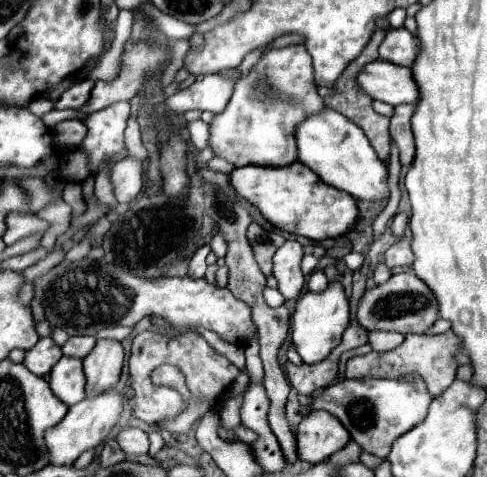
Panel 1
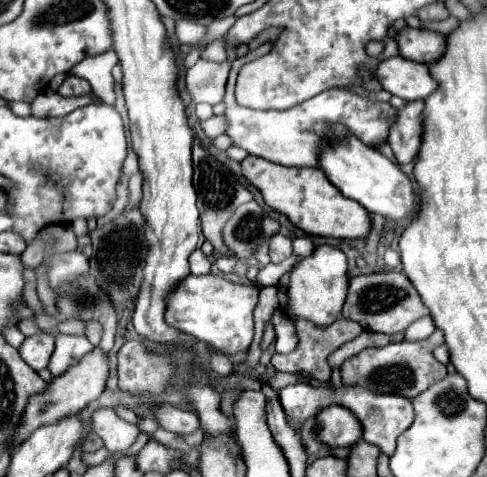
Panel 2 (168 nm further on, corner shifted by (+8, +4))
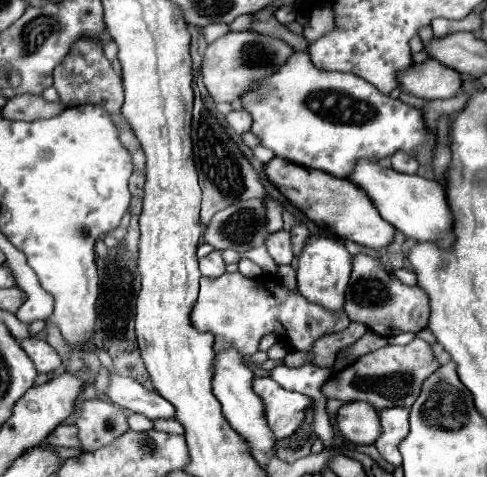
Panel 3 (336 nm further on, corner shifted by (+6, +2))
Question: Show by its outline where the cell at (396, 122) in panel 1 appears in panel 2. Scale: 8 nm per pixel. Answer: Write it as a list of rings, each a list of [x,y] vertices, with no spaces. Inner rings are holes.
[[[422,100],[408,102],[402,110],[396,112],[396,120],[390,126],[388,142],[400,165],[413,162],[418,155],[422,134],[422,110]]]

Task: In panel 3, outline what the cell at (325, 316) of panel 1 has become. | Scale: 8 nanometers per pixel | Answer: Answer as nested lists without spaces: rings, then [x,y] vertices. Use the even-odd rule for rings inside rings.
[[[310,234],[302,254],[298,256],[298,292],[304,294],[304,298],[310,302],[338,312],[344,306],[350,266],[352,256],[340,238],[332,238],[328,234]]]

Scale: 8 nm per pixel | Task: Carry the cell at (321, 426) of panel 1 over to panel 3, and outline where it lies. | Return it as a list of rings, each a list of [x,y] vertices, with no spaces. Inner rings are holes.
[[[348,402],[338,410],[336,426],[342,438],[354,444],[374,444],[382,434],[380,416],[368,402]]]

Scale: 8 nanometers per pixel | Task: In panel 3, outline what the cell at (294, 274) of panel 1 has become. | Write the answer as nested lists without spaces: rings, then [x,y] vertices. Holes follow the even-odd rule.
[[[286,230],[266,234],[264,244],[266,244],[266,248],[268,248],[268,254],[274,258],[274,262],[276,262],[278,266],[292,262],[294,254],[292,254],[292,248],[290,248],[290,234],[288,234]]]

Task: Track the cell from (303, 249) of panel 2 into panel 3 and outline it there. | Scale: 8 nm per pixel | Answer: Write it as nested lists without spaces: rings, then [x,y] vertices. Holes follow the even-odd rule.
[[[294,224],[294,226],[292,226],[292,230],[290,230],[290,236],[292,236],[292,252],[294,252],[296,256],[302,252],[302,246],[304,246],[308,234],[310,234],[310,232],[308,232],[306,224]]]

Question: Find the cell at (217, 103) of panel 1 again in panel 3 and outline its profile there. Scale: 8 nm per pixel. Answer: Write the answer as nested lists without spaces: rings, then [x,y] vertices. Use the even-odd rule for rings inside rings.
[[[254,30],[230,32],[206,48],[202,60],[204,84],[216,102],[232,102],[250,90],[254,82],[262,82],[272,76],[280,66],[286,64],[292,54],[294,48],[276,36],[260,34]]]

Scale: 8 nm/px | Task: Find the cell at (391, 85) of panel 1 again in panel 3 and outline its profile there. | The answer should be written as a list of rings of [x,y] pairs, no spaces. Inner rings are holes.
[[[430,58],[426,60],[424,64],[414,64],[416,68],[410,68],[410,70],[404,70],[402,74],[398,74],[398,80],[402,84],[402,90],[418,96],[418,98],[424,98],[424,100],[444,100],[444,98],[452,98],[456,96],[460,90],[462,90],[462,84],[464,84],[464,76],[448,66],[442,66],[438,60]]]

